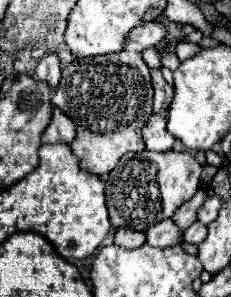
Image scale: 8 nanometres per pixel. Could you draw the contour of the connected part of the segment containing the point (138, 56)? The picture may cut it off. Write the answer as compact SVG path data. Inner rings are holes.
M156 20L142 24L142 26L136 26L126 36L126 44L120 52L112 52L112 54L104 54L104 56L92 56L92 58L78 58L62 70L62 80L56 88L52 104L58 106L64 114L68 114L74 120L76 138L70 144L70 148L80 158L84 168L88 168L88 172L108 174L118 164L122 154L144 150L142 126L146 124L148 116L152 114L152 94L154 92L152 92L152 80L150 80L148 66L142 60L142 50L148 48L148 46L156 46L158 36L160 36L160 40L164 40L164 34L166 34L164 26Z

